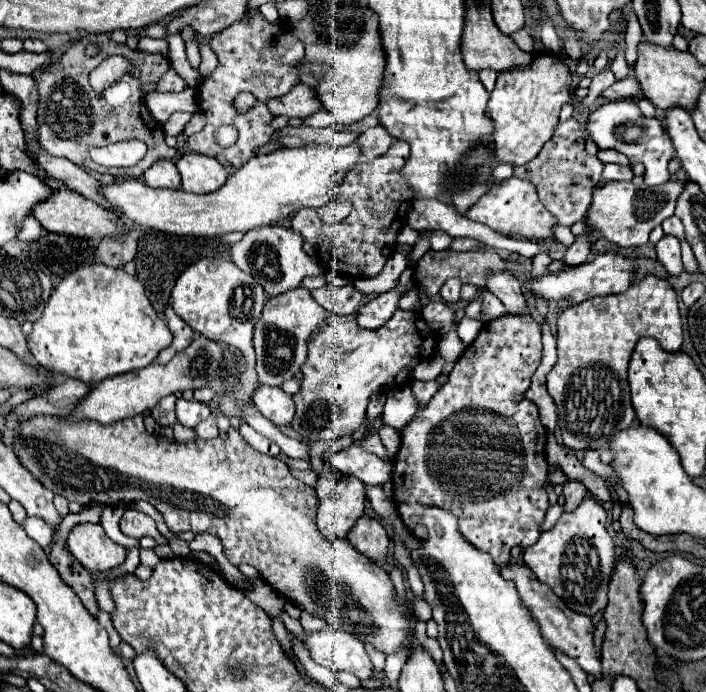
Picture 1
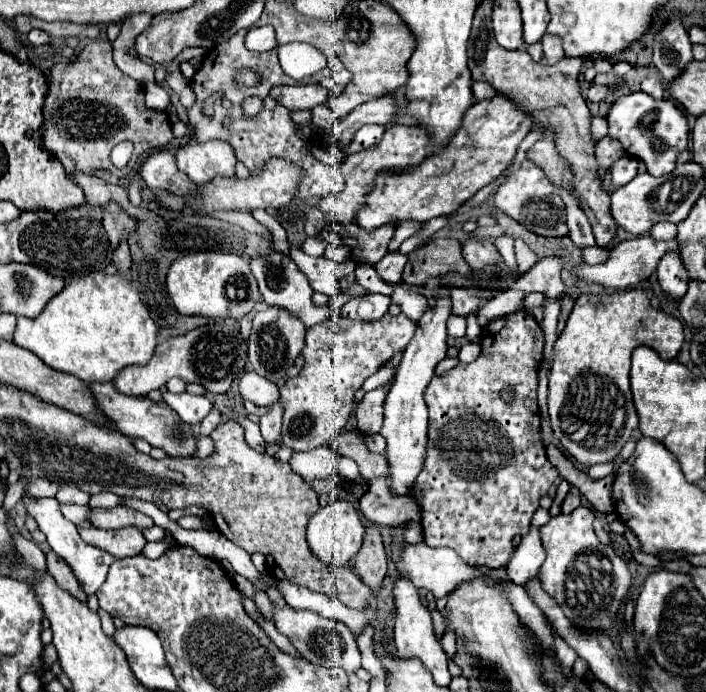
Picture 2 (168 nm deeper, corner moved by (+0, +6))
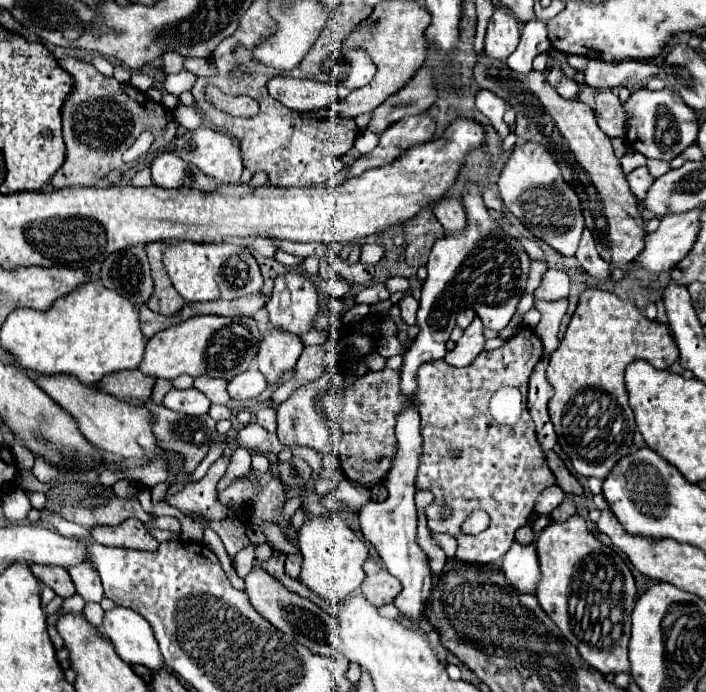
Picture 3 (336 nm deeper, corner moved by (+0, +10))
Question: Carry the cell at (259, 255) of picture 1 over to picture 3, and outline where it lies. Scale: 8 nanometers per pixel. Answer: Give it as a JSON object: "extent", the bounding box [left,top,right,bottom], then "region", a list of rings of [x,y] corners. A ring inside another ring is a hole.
{"extent":[267,272,317,336],"region":[[[287,272],[275,280],[275,288],[267,302],[269,324],[277,330],[301,336],[311,330],[317,314],[317,290],[303,274]]]}

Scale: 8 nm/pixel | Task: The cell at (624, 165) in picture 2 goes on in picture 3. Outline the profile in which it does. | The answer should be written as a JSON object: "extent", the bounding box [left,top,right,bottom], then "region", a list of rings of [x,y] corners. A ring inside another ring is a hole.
{"extent":[627,168,655,198],"region":[[[637,168],[633,170],[629,176],[627,176],[629,184],[631,184],[631,192],[637,196],[637,198],[645,198],[645,190],[649,190],[649,186],[655,182],[655,178],[647,172],[647,168]]]}

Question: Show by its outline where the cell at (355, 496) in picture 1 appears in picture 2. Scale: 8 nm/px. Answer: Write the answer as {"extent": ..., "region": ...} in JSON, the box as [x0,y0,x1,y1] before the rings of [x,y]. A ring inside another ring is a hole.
{"extent":[307,500,365,570],"region":[[[333,500],[329,506],[319,508],[307,526],[307,542],[313,554],[317,554],[329,568],[339,570],[341,566],[353,566],[353,558],[361,548],[365,526],[359,518],[359,510],[349,500]]]}

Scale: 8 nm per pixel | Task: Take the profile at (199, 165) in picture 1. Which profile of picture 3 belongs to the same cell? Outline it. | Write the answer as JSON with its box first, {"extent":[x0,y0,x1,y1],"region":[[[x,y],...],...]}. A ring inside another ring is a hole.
{"extent":[175,128,243,184],"region":[[[197,128],[191,132],[185,132],[177,138],[175,142],[175,152],[177,156],[181,156],[185,162],[195,164],[201,172],[205,172],[207,176],[213,176],[219,184],[233,184],[239,182],[241,172],[243,172],[243,162],[241,162],[241,148],[239,142],[235,138],[231,138],[229,134],[221,132],[221,130],[213,130],[213,128]]]}

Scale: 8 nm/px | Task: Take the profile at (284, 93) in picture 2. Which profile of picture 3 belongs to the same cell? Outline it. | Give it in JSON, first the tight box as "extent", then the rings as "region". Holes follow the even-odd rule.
{"extent":[267,76,339,112],"region":[[[277,76],[267,86],[275,100],[283,102],[285,106],[293,106],[293,110],[299,112],[311,112],[339,102],[335,86],[317,80]]]}

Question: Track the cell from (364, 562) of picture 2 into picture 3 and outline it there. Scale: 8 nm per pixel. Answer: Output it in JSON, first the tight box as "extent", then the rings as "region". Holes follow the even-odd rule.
{"extent":[361,558,401,606],"region":[[[367,558],[363,568],[365,568],[365,580],[361,584],[361,590],[367,602],[373,606],[391,604],[397,598],[397,594],[401,592],[401,582],[393,578],[387,570],[377,566],[373,558]]]}

